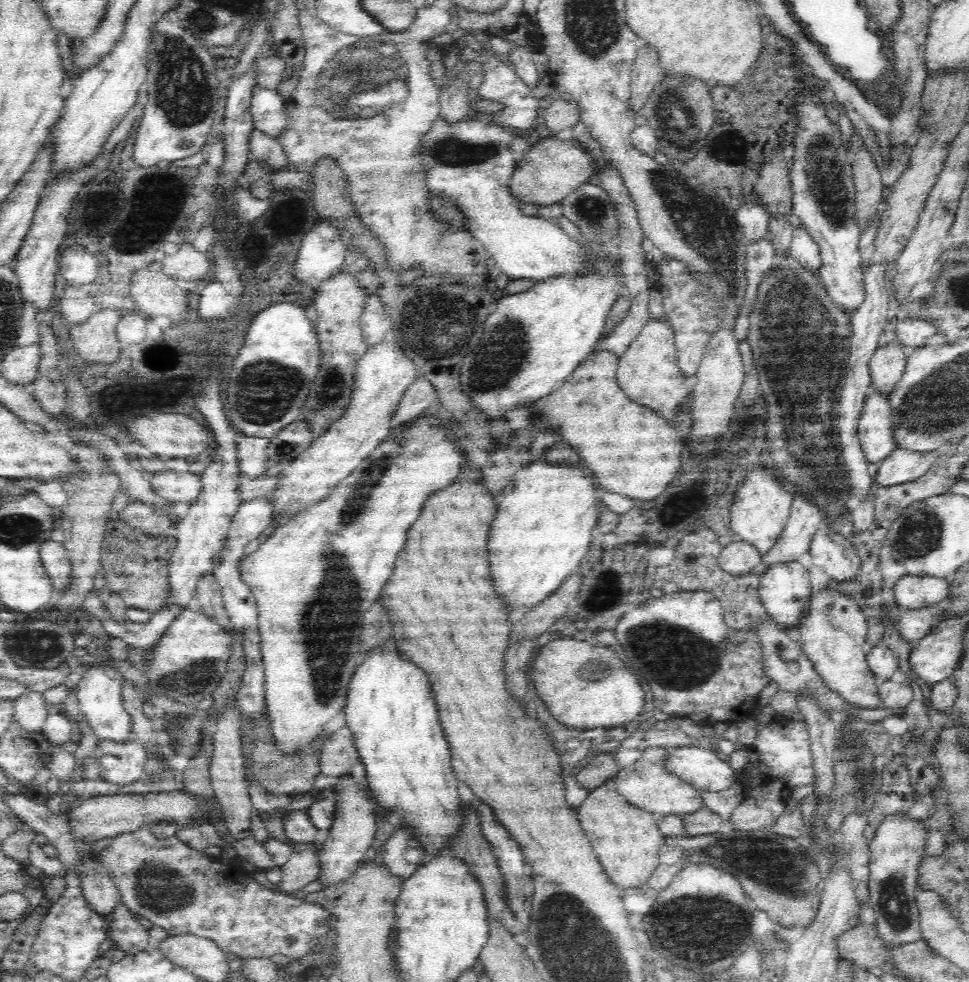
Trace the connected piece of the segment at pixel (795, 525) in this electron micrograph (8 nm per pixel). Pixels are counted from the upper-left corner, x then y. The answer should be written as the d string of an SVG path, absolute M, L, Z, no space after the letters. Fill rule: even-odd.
M795 493L791 502L789 519L774 546L761 555L761 562L748 573L759 576L773 563L798 562L804 552L809 552L813 532L818 528L823 514L820 508L804 494Z

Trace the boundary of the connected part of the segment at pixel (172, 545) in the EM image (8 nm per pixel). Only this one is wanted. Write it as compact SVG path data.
M113 516L105 528L101 546L101 568L104 570L106 588L120 595L128 608L140 609L152 614L164 608L168 596L169 562L176 548L176 539L165 534L148 536L126 526Z

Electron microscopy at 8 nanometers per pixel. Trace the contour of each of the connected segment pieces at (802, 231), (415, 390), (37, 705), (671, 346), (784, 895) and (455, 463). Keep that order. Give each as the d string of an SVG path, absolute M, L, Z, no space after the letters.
M802 225L793 229L789 256L810 274L818 276L821 267L819 246Z
M417 377L398 403L394 411L392 427L413 420L423 413L426 408L431 408L436 403L437 393L434 386L424 377Z
M28 691L13 700L13 717L24 731L40 731L48 716L46 707L41 692Z
M646 321L646 326L620 356L615 375L618 387L627 398L651 408L668 422L678 414L681 402L692 392L686 387L686 377L680 372L674 332L667 321Z
M725 828L720 833L696 837L668 838L665 845L679 846L683 850L684 858L688 864L708 864L724 872L730 873L739 880L742 890L749 900L755 904L757 910L764 910L769 918L780 927L807 927L815 918L819 908L822 875L814 861L805 855L805 847L798 839L789 839L773 831L747 831L741 832Z
M454 418L416 419L405 431L384 438L346 480L342 480L318 506L298 512L280 526L256 552L244 554L240 573L257 604L257 627L264 667L264 706L274 743L286 755L297 753L324 734L324 726L342 712L347 690L365 653L359 649L363 616L378 600L398 552L404 546L410 524L430 492L448 486L460 472L462 456L448 442L448 429L461 430Z

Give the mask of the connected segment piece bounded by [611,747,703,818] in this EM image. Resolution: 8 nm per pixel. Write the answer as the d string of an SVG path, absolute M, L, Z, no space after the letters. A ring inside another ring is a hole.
M662 747L646 749L634 764L620 769L611 784L617 789L617 793L634 808L658 817L673 815L683 818L703 808L701 791L664 768L663 760L668 753L668 749Z

